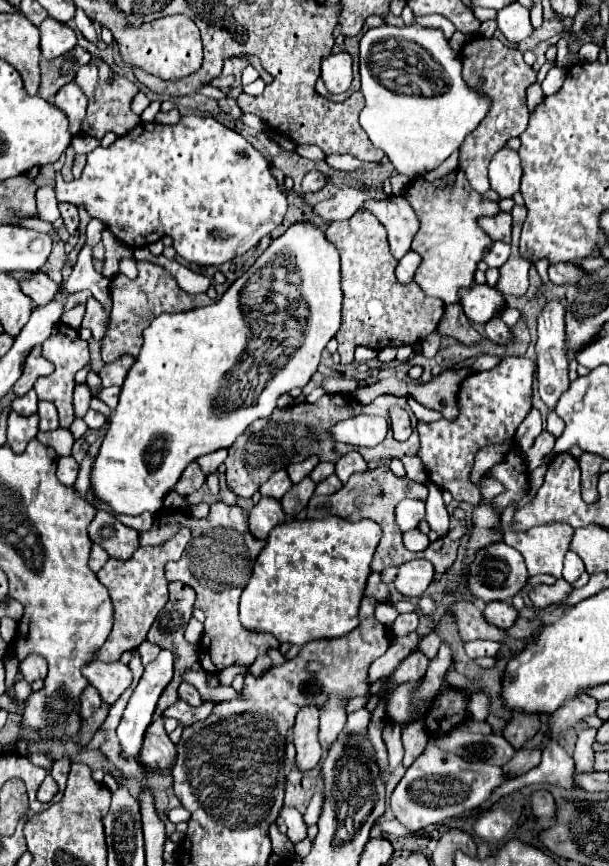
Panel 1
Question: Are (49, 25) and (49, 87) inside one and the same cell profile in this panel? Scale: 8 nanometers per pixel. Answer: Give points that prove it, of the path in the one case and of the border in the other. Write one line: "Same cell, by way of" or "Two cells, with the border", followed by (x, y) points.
Two cells, with the border (42, 59), (54, 60), (55, 58), (58, 58), (59, 56), (65, 54), (65, 52), (69, 52), (69, 50), (72, 50), (77, 45)

